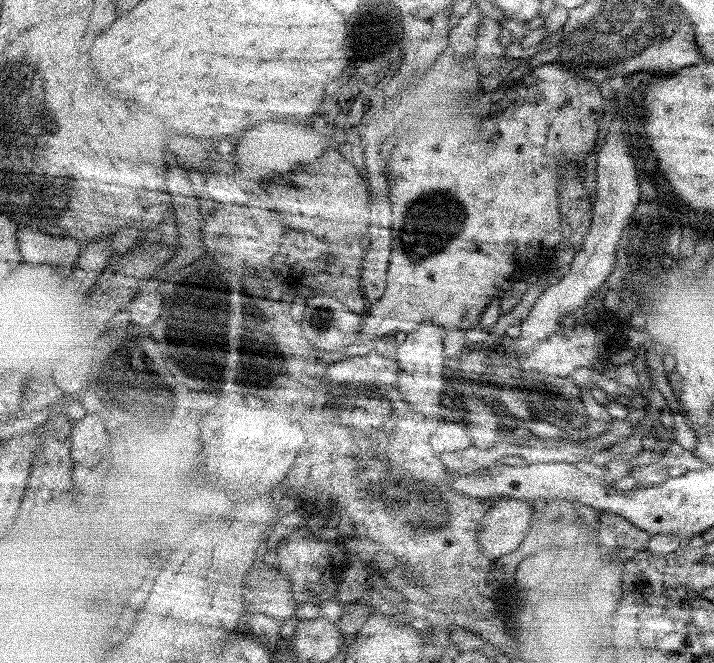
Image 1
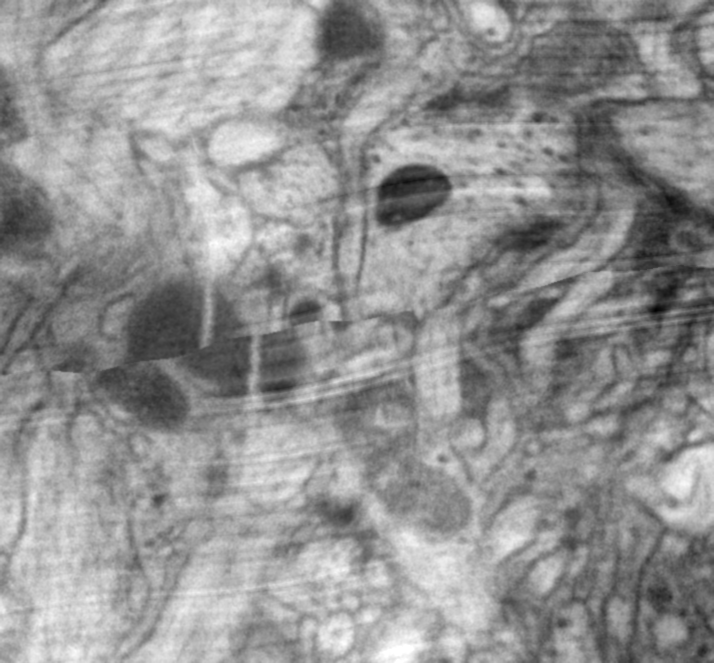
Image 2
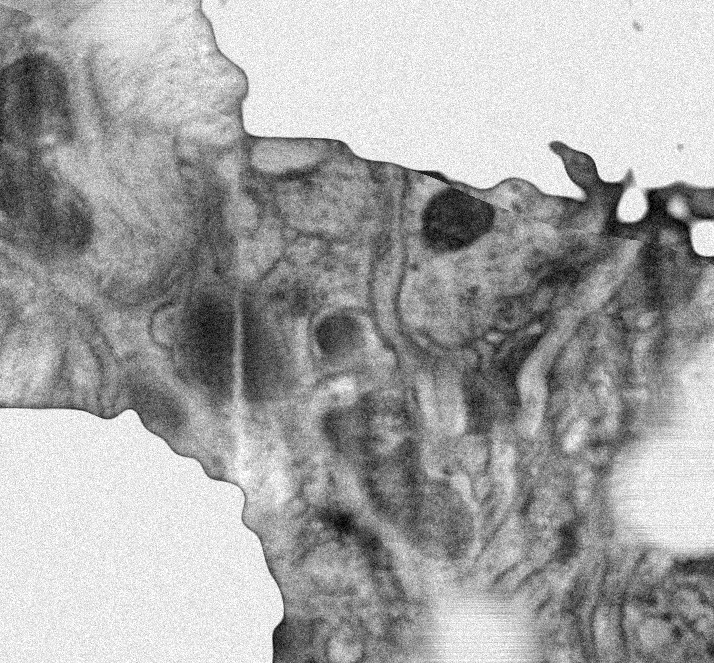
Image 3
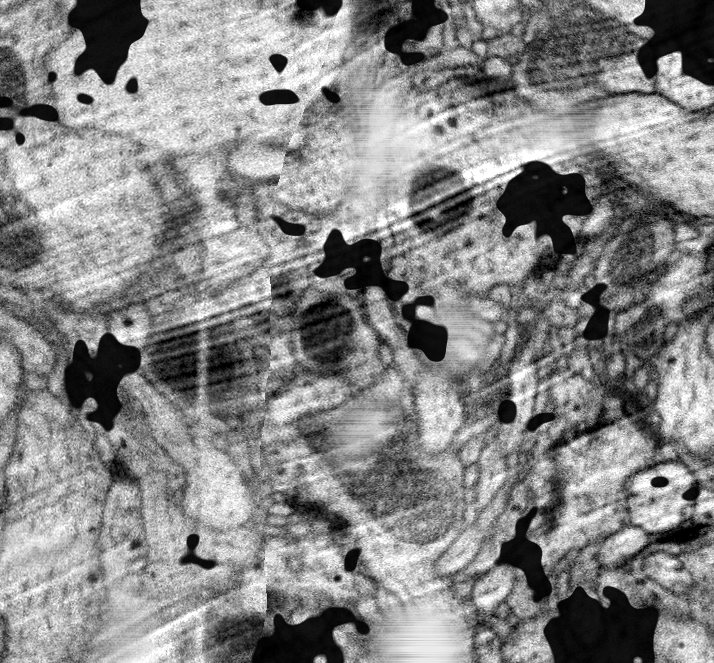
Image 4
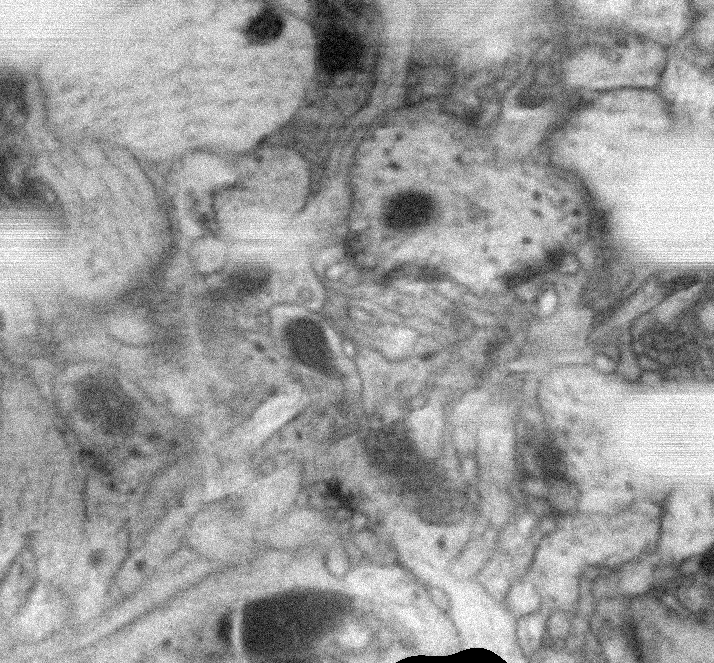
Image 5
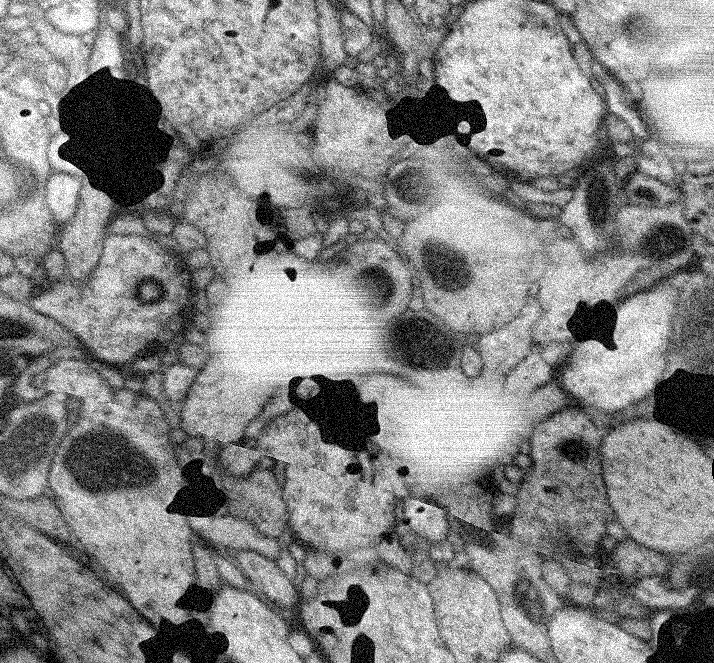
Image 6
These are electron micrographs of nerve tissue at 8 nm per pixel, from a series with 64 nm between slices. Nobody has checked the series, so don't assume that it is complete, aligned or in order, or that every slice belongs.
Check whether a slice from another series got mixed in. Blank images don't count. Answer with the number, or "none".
6

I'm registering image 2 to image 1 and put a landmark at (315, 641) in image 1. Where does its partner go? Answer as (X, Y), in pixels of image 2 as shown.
(335, 631)

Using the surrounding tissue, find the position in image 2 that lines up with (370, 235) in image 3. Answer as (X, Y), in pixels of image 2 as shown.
(332, 215)

